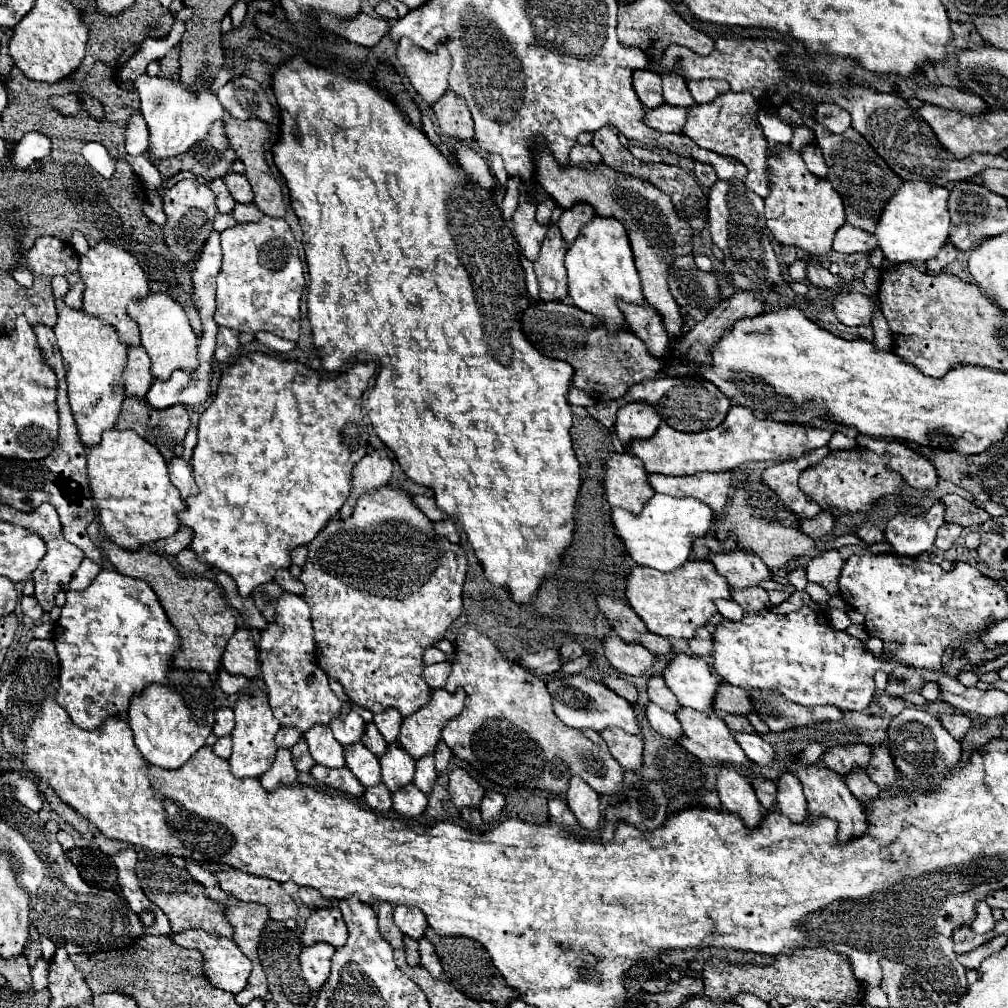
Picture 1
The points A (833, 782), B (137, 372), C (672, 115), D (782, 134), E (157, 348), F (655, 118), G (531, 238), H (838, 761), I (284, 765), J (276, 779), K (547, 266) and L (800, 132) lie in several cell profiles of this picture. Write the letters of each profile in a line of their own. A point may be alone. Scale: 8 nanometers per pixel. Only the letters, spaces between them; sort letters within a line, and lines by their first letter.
A
B
C F
D
E
G
H
I J
K
L

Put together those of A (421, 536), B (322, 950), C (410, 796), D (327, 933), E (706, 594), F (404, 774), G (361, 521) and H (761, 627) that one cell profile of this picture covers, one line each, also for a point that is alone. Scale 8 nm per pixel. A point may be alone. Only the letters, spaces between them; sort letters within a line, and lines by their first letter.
A G
B
C
D
E
F
H

